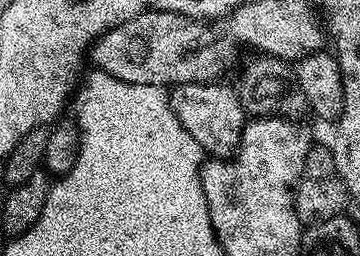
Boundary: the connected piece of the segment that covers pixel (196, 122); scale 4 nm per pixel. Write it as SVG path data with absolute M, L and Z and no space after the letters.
M198 81L188 85L176 85L170 90L171 109L175 118L197 139L204 154L215 159L230 159L235 156L239 141L243 138L243 127L249 120L249 114L243 108L238 92L227 83L208 83Z

